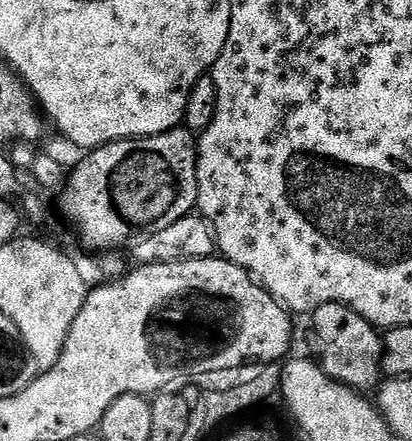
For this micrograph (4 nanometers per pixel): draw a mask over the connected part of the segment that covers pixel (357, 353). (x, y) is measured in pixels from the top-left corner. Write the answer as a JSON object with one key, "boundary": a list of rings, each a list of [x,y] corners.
{"boundary":[[[325,304],[312,313],[314,336],[318,339],[317,359],[323,372],[337,384],[343,384],[363,394],[379,387],[383,379],[382,342],[379,329],[369,324],[360,314],[356,314],[343,304]]]}

